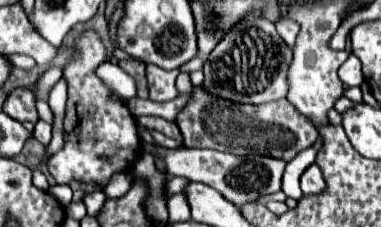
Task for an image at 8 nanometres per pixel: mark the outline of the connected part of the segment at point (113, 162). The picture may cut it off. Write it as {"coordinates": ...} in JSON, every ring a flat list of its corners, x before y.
{"coordinates":[[84,32,78,38,78,56,64,68,68,82,68,104,64,120,64,148,48,162,50,174,58,184,70,184,70,180,108,184,110,176,118,170,130,170,134,160,142,154,136,120,114,92,110,92,94,74,94,68,104,62,106,48,96,32]]}

